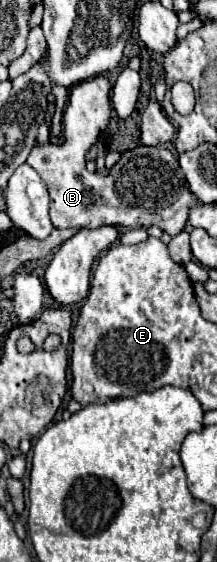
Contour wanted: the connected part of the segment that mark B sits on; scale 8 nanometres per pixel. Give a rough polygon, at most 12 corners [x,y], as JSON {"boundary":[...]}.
{"boundary":[[103,76],[71,88],[64,144],[35,144],[55,228],[177,236],[191,196],[175,154],[85,155],[109,124]]}

